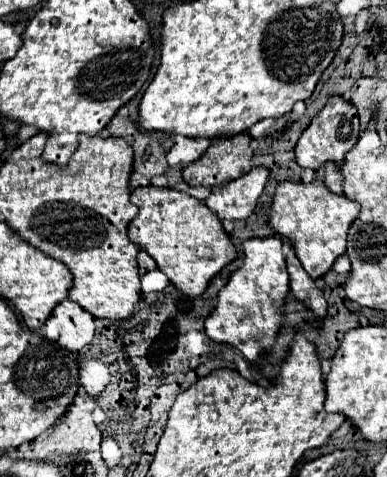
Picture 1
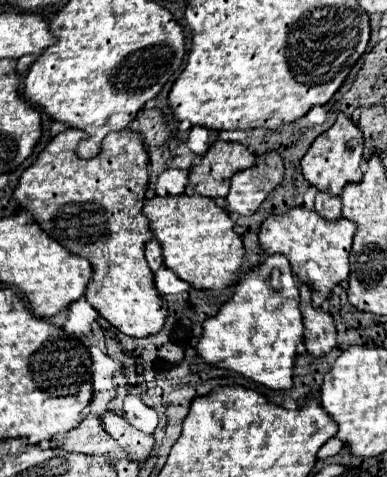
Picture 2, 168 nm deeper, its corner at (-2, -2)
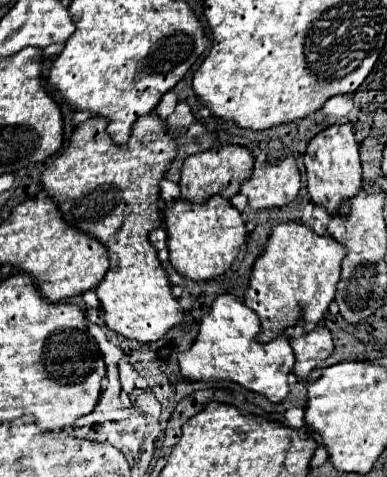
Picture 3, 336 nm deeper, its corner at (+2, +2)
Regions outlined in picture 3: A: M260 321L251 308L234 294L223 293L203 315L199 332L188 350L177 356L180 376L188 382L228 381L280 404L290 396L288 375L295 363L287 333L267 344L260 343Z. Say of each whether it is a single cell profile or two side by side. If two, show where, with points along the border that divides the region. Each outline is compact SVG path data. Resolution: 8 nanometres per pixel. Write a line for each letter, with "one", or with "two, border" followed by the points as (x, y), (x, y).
A: one

